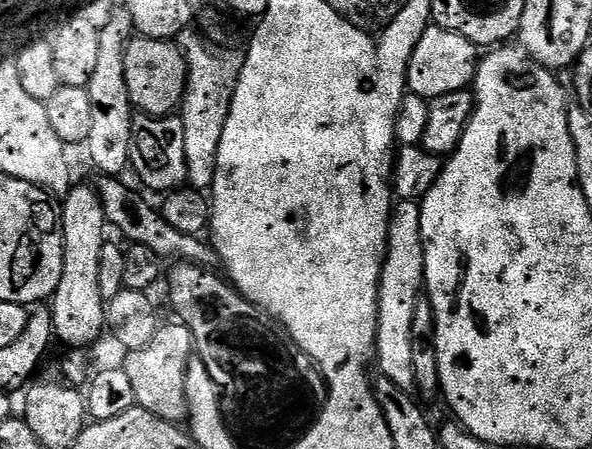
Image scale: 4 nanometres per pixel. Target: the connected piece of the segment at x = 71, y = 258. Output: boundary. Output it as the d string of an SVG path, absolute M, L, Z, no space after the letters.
M79 184L72 185L71 189L67 191L65 197L61 202L61 229L63 231L63 267L61 268L61 284L57 284L53 297L49 302L49 309L51 311L51 319L55 325L55 338L58 341L64 342L64 347L90 347L90 342L95 342L99 338L99 333L104 333L105 323L107 320L107 312L105 309L105 303L103 297L101 296L101 287L97 284L97 276L101 272L101 248L105 241L105 235L103 233L109 230L109 225L105 216L105 209L102 207L102 202L99 199L99 193L94 185L89 184L89 186L79 186Z

